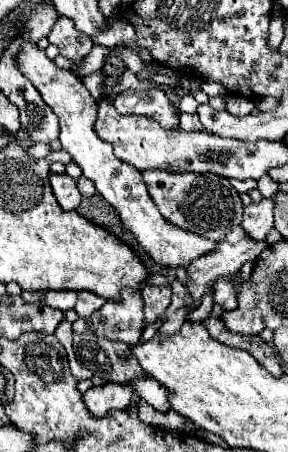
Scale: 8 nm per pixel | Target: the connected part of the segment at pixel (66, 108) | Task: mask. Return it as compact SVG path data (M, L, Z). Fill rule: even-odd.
M26 44L26 48L20 50L18 64L22 66L22 72L30 82L38 88L44 102L54 110L54 114L60 118L60 144L72 160L82 168L84 176L94 182L96 190L118 210L122 224L130 228L130 232L136 236L136 242L140 248L156 262L168 268L188 268L192 260L216 250L216 242L210 242L208 238L202 238L198 234L190 234L188 230L182 230L162 218L156 204L152 202L144 182L140 180L140 172L134 170L134 166L126 166L122 160L114 158L112 146L106 144L96 136L94 124L96 124L96 110L94 110L94 98L82 84L78 76L74 76L70 70L56 68L52 60L46 58L44 52L36 48L36 44Z

